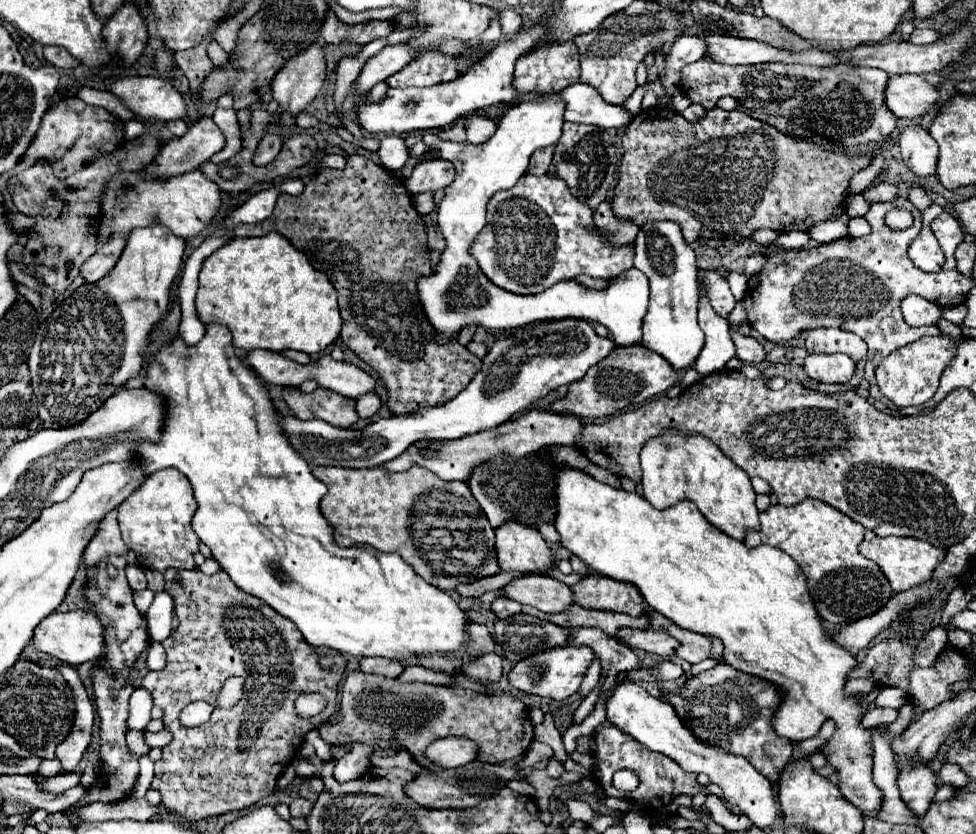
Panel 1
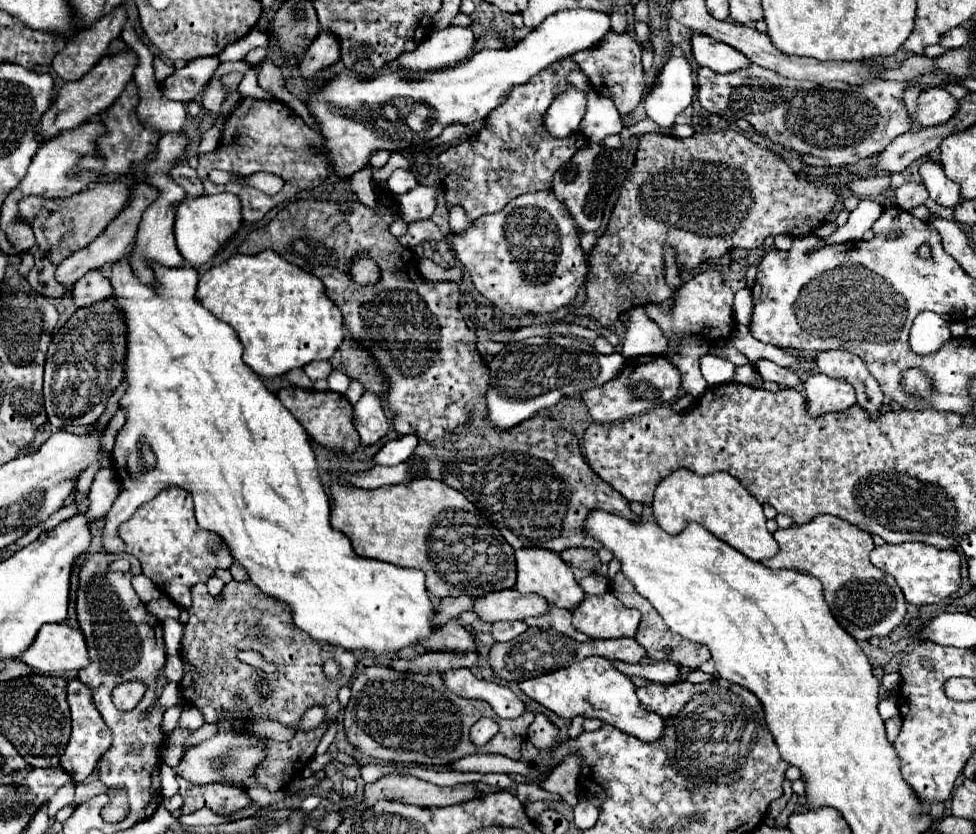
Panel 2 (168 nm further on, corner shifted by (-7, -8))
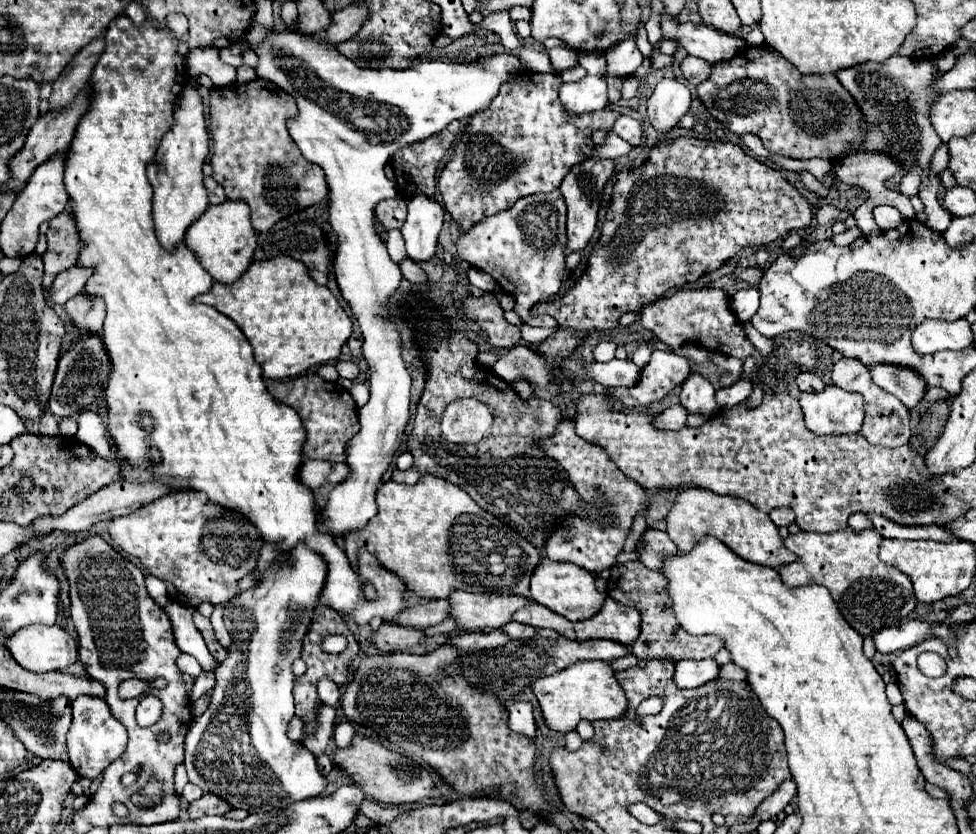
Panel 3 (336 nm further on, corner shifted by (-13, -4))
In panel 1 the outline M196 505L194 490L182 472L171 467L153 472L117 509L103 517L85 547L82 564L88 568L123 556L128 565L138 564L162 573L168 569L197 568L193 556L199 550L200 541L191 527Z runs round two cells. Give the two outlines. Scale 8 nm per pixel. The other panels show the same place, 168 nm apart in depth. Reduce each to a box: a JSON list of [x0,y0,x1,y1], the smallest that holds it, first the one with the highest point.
[[117,468,199,573],[82,509,138,568]]

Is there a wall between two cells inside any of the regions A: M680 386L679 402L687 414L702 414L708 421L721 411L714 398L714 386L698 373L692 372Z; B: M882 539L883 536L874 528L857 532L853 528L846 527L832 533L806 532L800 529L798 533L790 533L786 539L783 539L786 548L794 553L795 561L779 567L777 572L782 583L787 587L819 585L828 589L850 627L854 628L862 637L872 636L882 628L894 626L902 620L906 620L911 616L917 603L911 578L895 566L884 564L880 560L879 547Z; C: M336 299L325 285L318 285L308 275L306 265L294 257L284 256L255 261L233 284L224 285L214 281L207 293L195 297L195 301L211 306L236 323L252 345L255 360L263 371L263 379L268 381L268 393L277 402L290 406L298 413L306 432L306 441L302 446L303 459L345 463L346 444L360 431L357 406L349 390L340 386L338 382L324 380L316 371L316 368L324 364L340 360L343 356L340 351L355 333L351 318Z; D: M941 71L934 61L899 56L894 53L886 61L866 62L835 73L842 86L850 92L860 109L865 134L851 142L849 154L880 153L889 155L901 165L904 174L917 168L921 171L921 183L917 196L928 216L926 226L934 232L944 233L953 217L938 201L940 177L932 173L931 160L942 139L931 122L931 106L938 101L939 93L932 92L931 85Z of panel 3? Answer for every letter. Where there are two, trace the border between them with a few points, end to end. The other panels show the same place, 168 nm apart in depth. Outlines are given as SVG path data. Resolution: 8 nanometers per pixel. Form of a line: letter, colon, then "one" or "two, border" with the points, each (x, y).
A: one
B: one
C: two, border (315, 370), (312, 369), (290, 378), (267, 380)
D: one

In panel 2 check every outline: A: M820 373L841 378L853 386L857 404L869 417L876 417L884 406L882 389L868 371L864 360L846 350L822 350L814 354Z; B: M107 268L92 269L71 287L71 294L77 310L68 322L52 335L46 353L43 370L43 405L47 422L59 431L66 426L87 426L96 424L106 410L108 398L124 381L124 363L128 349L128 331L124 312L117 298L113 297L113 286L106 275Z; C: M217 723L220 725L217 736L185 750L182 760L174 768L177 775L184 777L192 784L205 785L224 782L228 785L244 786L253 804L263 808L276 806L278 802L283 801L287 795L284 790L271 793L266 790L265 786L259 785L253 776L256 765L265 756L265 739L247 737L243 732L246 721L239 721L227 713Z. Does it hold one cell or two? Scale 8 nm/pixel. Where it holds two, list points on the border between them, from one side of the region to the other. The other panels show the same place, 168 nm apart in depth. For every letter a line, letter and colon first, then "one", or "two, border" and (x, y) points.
A: one
B: two, border (111, 296), (89, 305), (78, 307)
C: one

